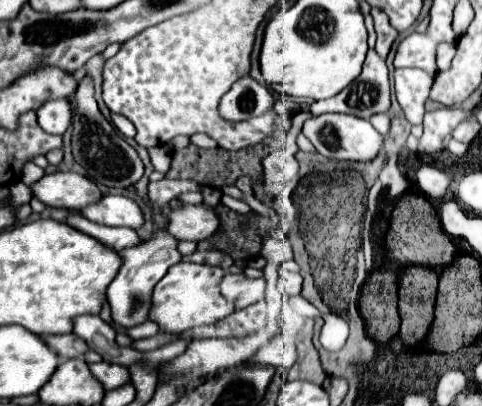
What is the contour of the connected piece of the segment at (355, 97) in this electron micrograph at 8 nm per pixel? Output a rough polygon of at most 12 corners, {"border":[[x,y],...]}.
{"border":[[367,52],[363,72],[339,96],[313,102],[313,116],[369,120],[389,112],[387,64]]}

